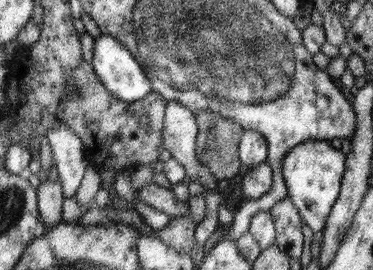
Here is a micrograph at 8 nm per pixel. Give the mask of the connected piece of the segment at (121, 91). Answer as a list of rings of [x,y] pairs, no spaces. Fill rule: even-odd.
[[[102,33],[102,36],[95,38],[92,62],[98,78],[108,88],[110,94],[123,102],[141,101],[153,93],[153,86],[145,73],[144,65],[133,56],[125,43],[114,36]]]

